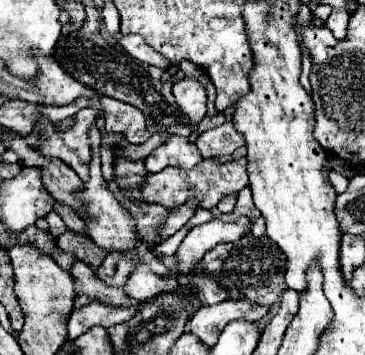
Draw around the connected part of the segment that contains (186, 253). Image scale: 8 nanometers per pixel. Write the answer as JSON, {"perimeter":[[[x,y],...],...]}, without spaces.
{"perimeter":[[[240,216],[236,222],[222,222],[222,220],[214,218],[206,224],[192,228],[176,252],[178,266],[182,272],[170,272],[168,276],[180,278],[182,274],[190,272],[190,268],[194,264],[198,264],[202,260],[204,252],[214,248],[214,244],[238,240],[238,236],[244,236],[246,232],[250,232],[250,220],[244,216]]]}

